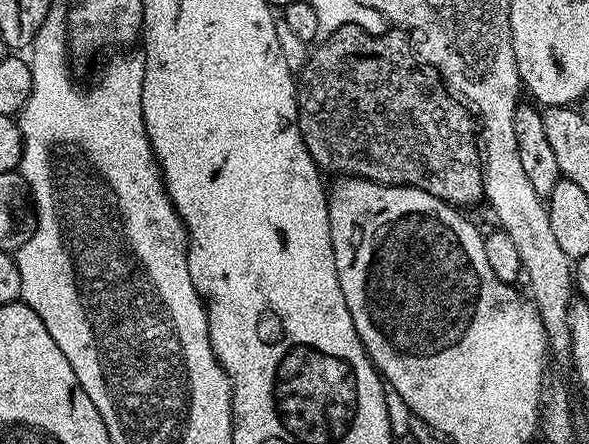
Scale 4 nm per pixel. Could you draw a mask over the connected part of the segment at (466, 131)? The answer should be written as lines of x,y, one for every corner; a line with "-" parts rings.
347,25
346,27
338,27
338,31
327,34
315,48
309,52
308,62
305,63
304,69
298,73
296,83
296,106
298,107
300,130
302,131
302,139
312,157
319,158
321,156
320,145
325,145
348,168
345,170
349,174
365,177
368,181
377,181
379,185
409,185
415,189
426,191
453,207
476,205
479,201
485,200
482,149
478,144
477,122
474,120
469,106
459,96
453,95
447,84
440,80
439,73
418,64
418,58
407,33
395,27
389,28
383,33
367,33
362,31
360,27

